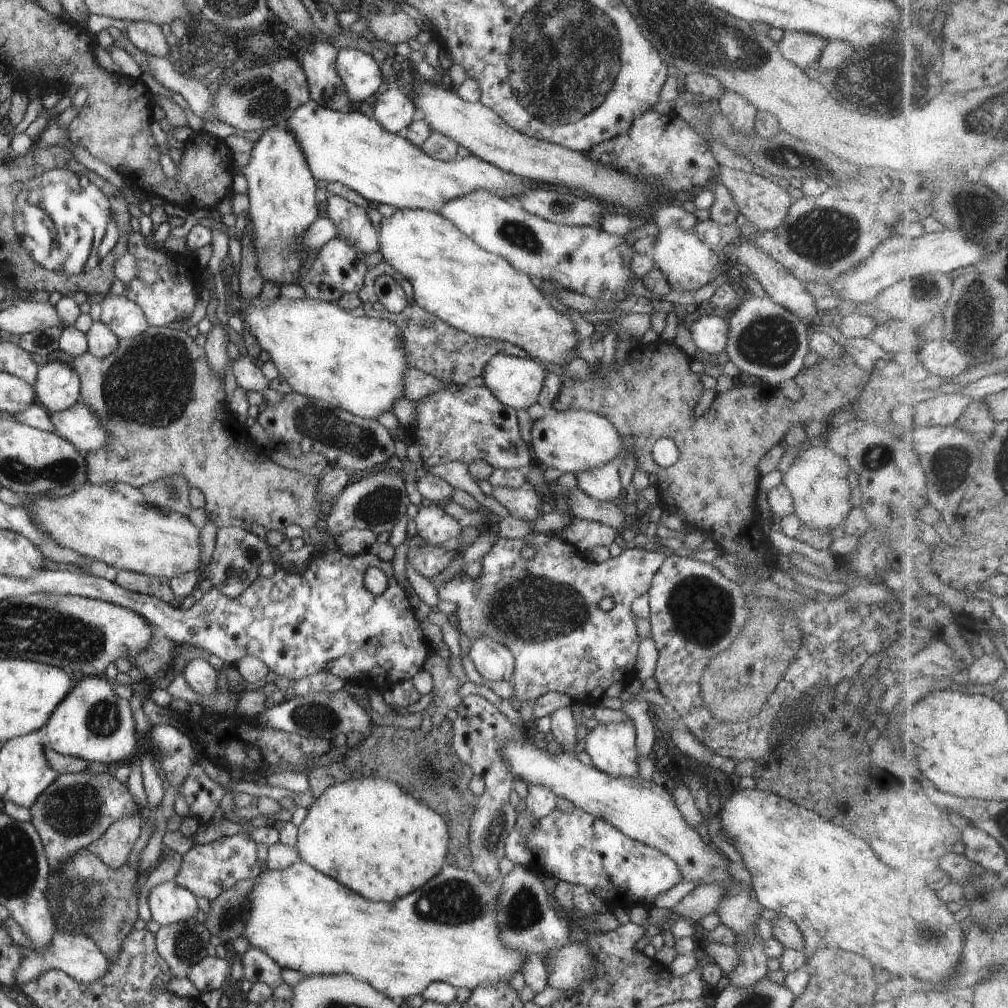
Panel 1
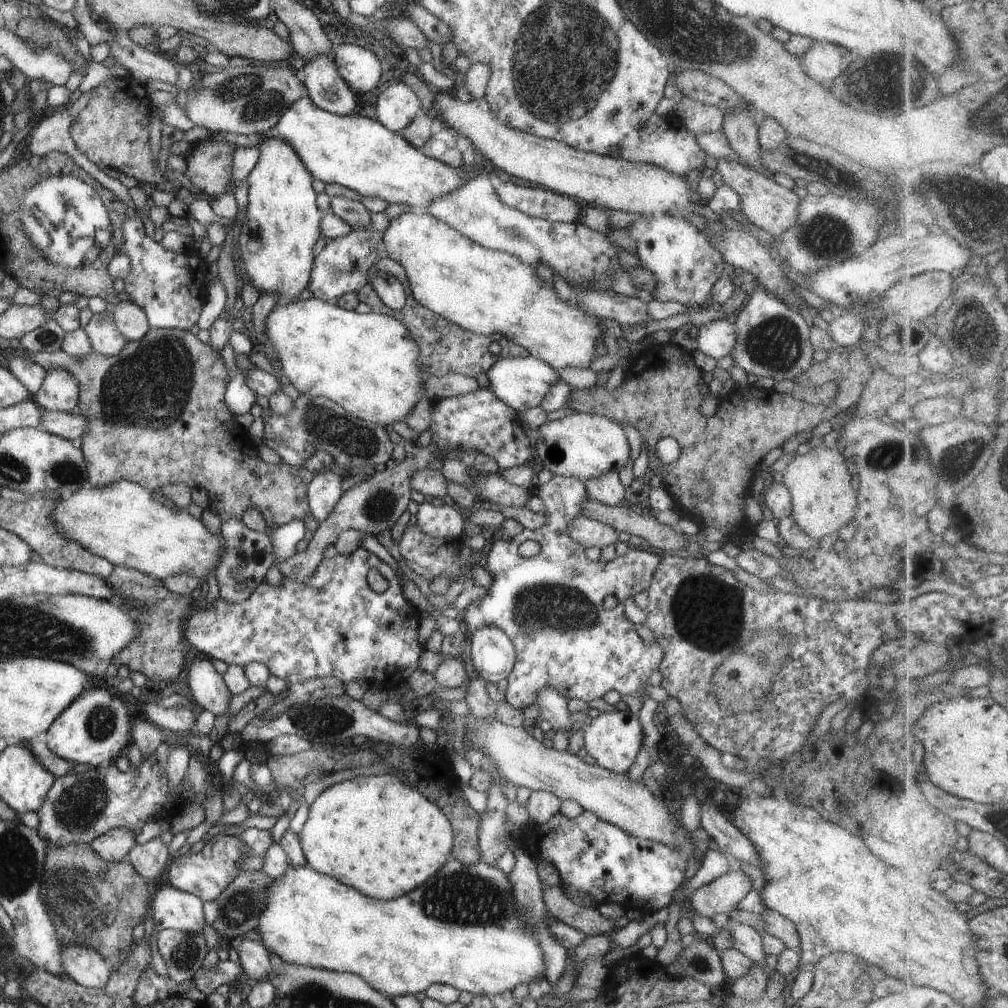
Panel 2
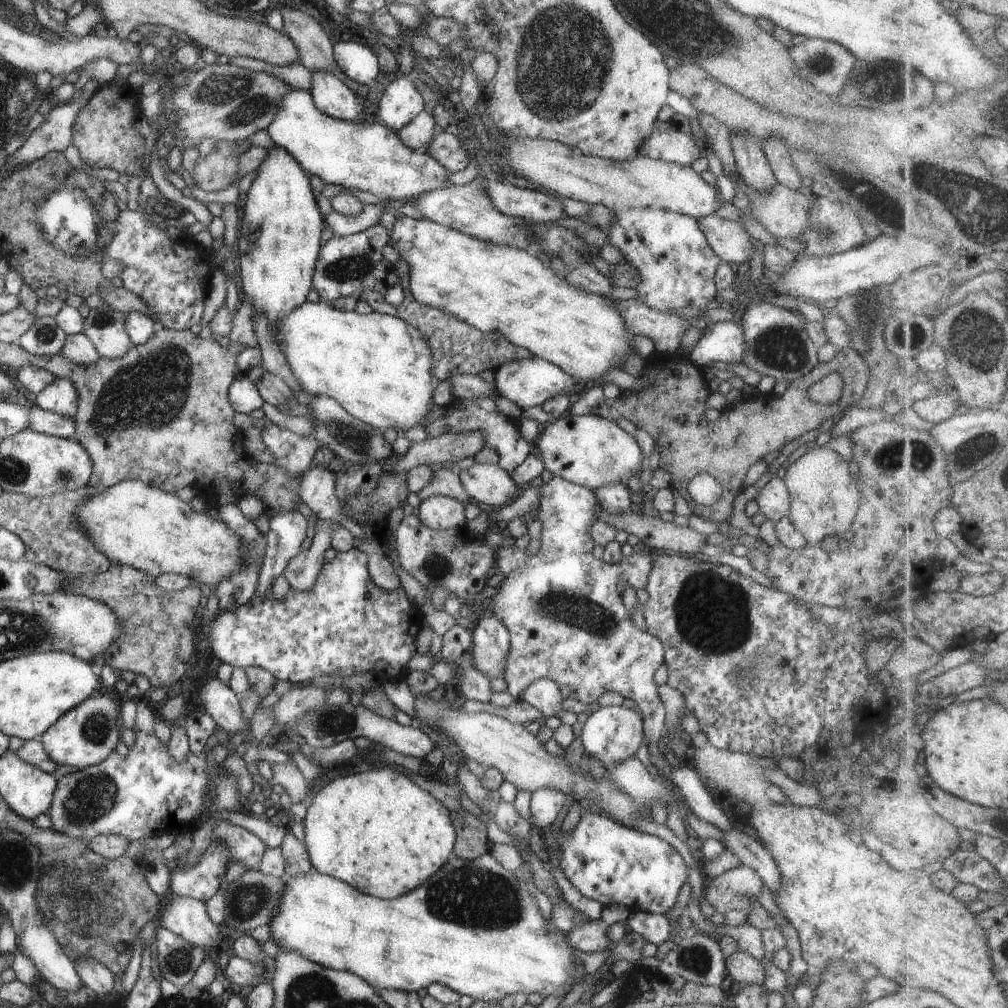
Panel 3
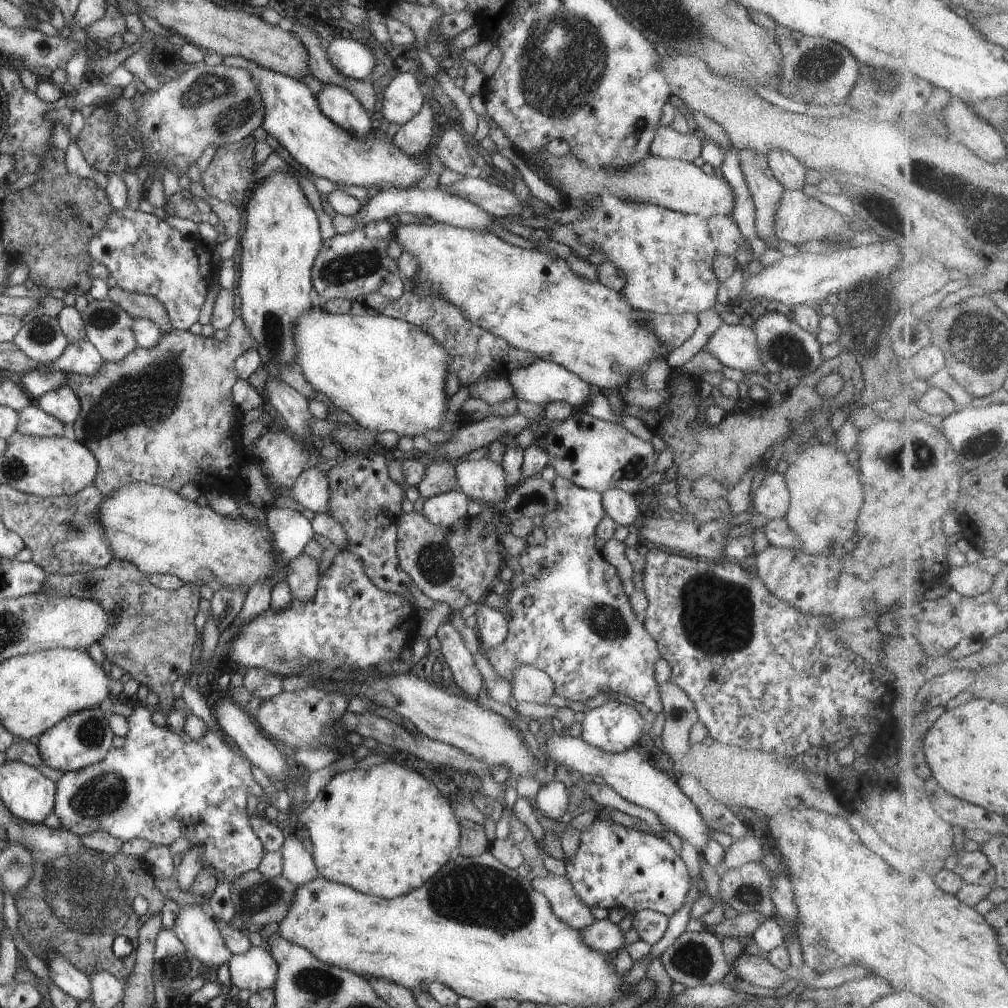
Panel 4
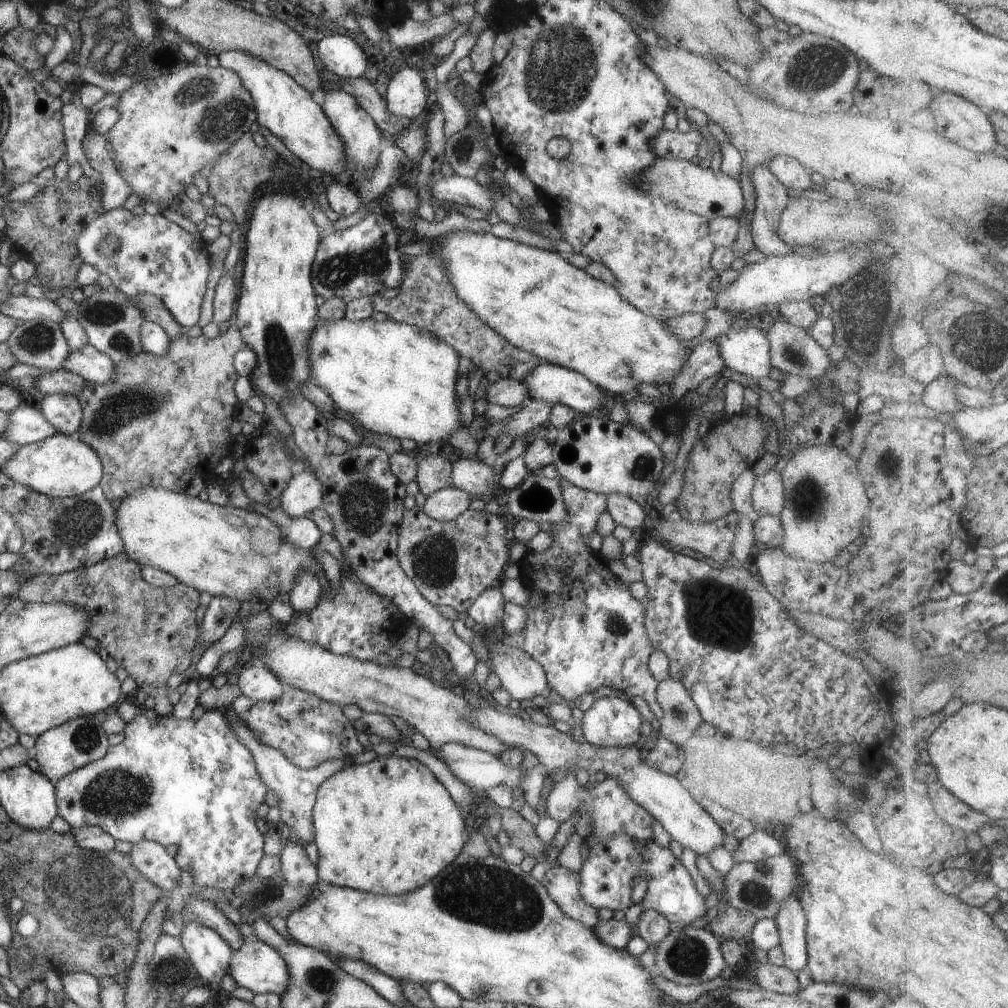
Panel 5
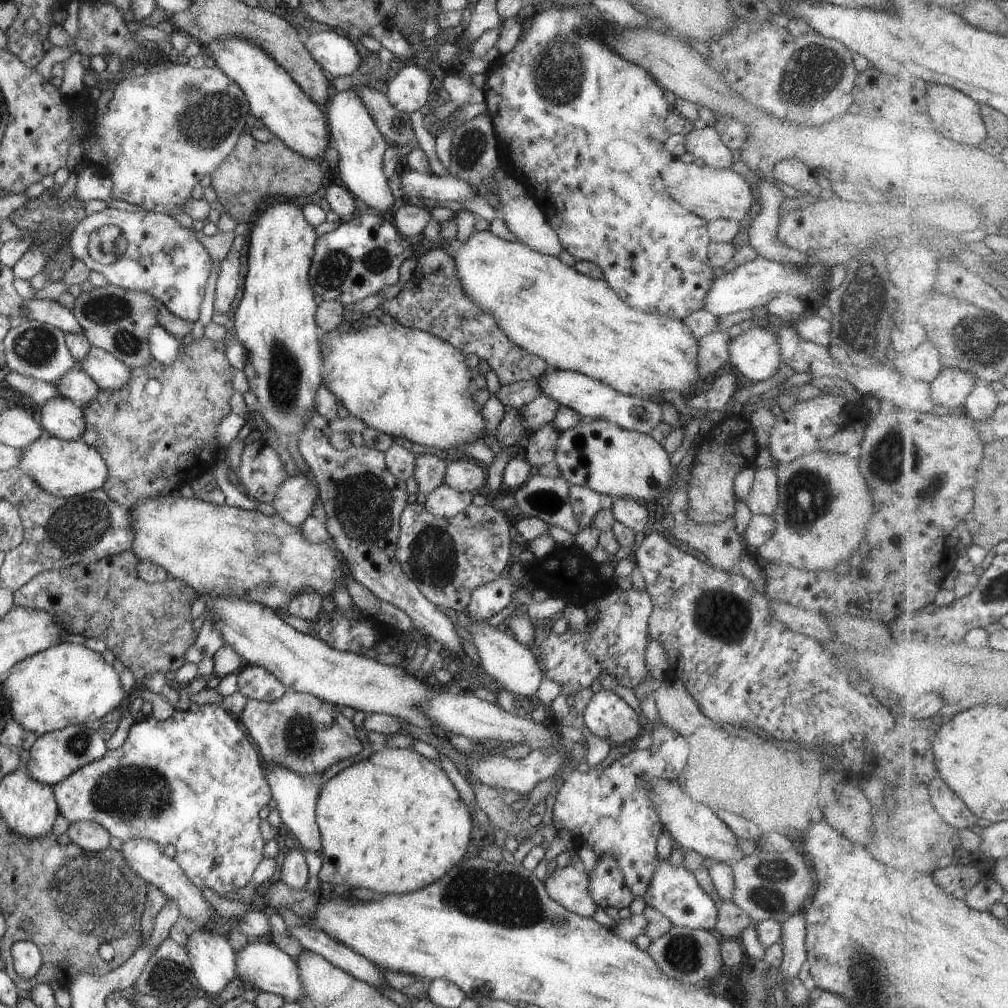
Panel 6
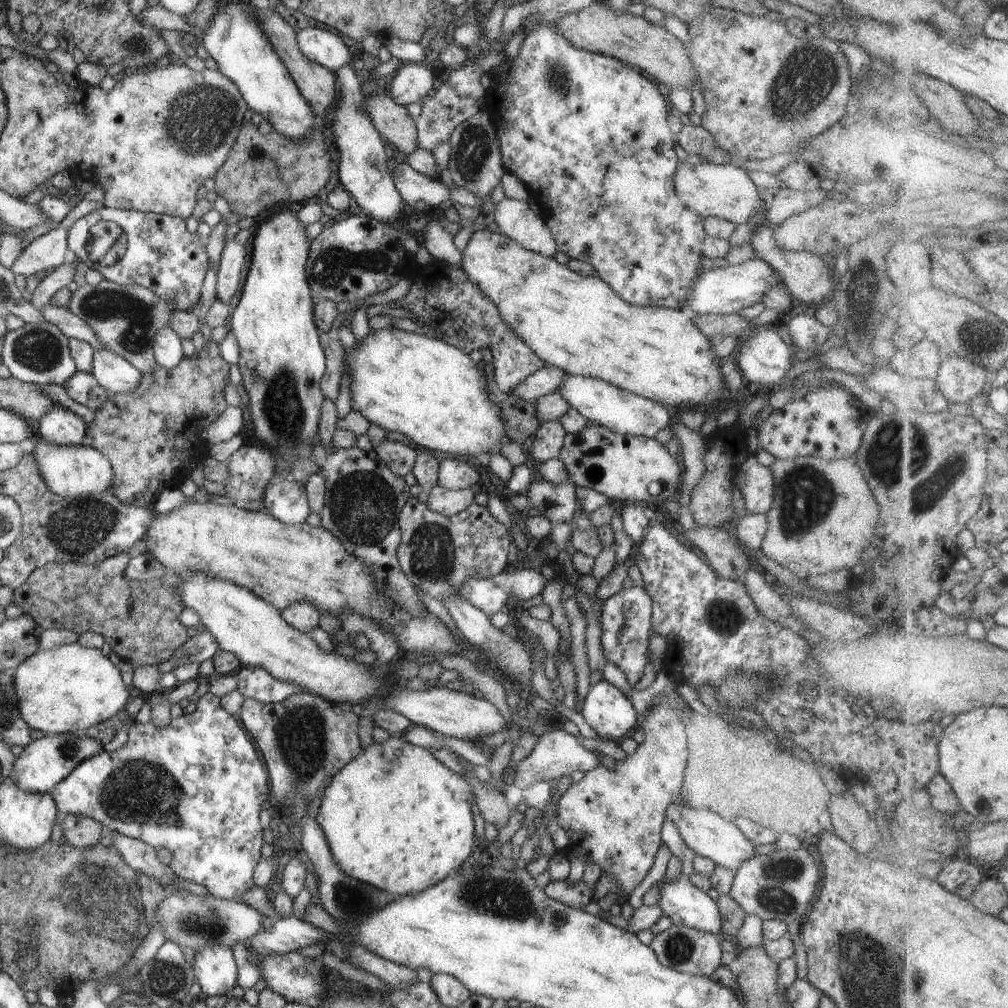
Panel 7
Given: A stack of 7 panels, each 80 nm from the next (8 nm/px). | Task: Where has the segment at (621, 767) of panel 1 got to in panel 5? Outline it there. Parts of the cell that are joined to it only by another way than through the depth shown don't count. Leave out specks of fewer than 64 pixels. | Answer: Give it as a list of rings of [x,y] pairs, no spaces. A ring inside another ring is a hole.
[[[607,697],[595,699],[583,713],[580,727],[585,740],[592,745],[600,747],[631,747],[639,745],[644,733],[639,730],[639,726],[644,726],[639,712],[624,699]]]

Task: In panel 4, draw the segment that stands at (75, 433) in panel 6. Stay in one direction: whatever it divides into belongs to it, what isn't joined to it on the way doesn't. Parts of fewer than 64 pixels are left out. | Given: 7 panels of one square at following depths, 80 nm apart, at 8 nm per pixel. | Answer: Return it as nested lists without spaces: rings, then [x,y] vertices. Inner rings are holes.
[[[61,383],[61,386],[45,391],[34,403],[64,425],[72,424],[80,411],[80,402],[67,383]]]

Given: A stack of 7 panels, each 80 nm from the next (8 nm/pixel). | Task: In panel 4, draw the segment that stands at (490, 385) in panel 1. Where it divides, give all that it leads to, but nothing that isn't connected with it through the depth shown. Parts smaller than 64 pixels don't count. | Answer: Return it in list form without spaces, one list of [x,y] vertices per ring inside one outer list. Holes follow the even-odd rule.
[[[537,358],[521,369],[509,371],[502,378],[510,384],[512,394],[515,395],[517,400],[539,404],[541,407],[551,401],[565,401],[573,408],[580,409],[583,403],[591,398],[591,394],[594,391],[593,388],[589,389],[589,385],[583,382],[576,374],[565,370],[562,366],[557,366],[555,363]]]

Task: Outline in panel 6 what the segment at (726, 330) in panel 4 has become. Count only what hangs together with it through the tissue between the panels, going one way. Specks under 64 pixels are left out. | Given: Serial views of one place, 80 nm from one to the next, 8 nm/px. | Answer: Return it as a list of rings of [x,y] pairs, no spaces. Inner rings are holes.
[[[751,327],[731,337],[728,365],[736,374],[756,383],[773,376],[780,363],[775,334],[769,328]]]

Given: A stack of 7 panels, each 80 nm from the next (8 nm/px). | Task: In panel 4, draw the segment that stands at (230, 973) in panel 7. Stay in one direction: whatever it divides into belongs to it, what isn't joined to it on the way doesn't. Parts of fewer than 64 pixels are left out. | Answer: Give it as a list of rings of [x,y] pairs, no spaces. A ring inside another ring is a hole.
[[[185,905],[179,909],[172,931],[187,952],[202,964],[201,971],[214,977],[219,965],[228,962],[232,955],[216,922],[203,905]]]

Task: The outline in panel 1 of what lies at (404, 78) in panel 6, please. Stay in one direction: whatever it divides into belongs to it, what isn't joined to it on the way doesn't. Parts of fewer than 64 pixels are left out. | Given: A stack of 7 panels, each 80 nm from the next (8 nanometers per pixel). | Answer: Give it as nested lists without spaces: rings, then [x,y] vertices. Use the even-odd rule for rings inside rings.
[[[399,87],[377,93],[371,118],[388,133],[397,134],[417,116],[410,96]]]

